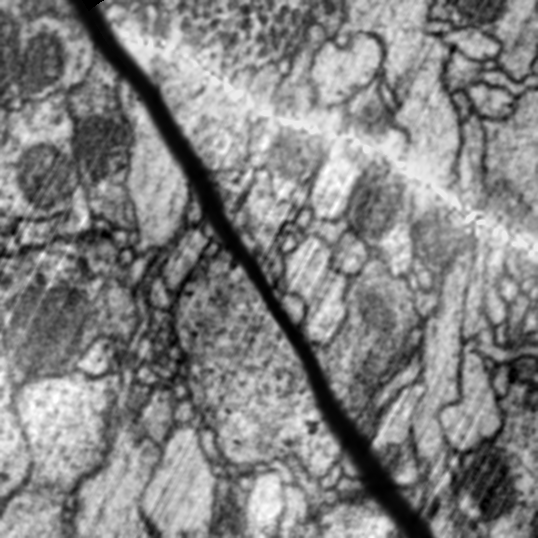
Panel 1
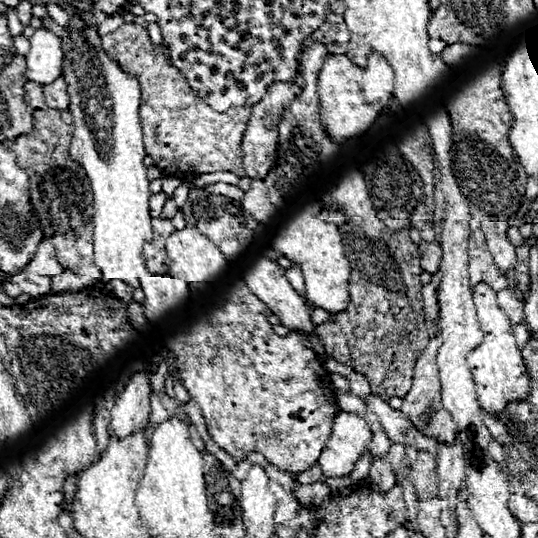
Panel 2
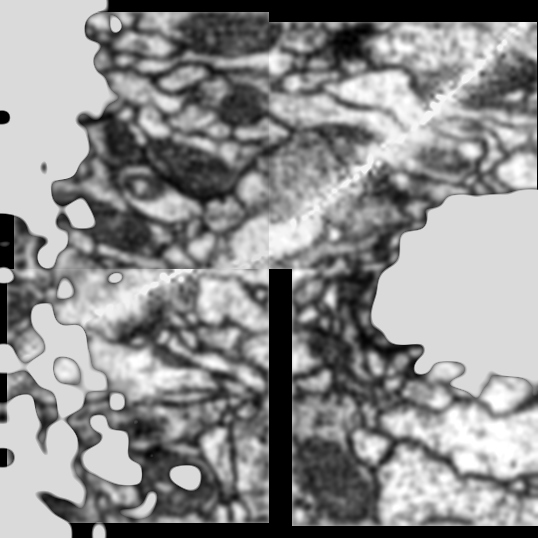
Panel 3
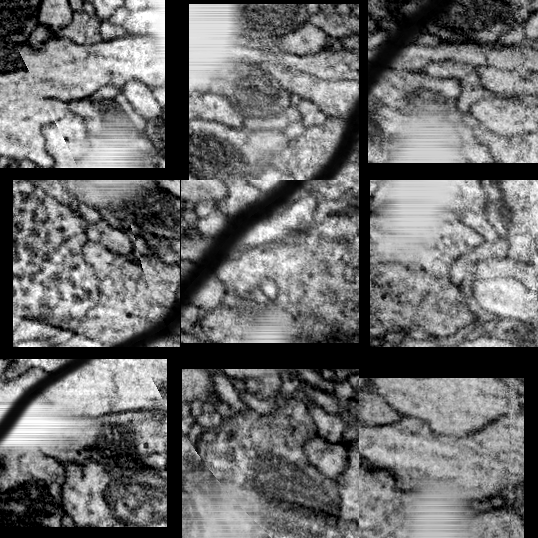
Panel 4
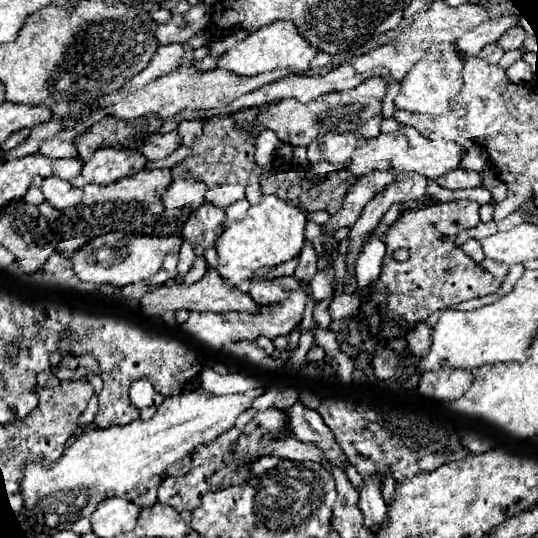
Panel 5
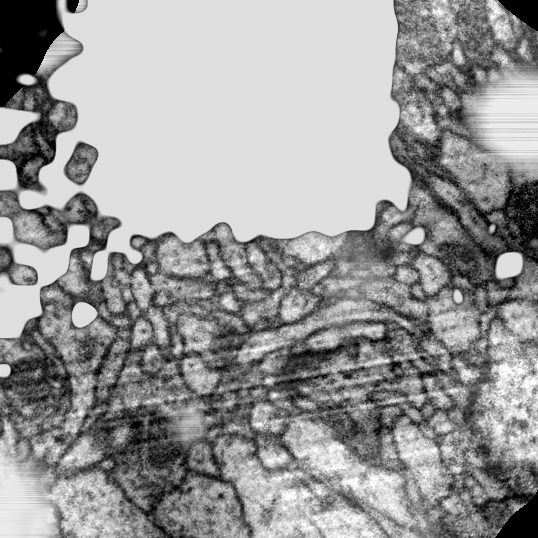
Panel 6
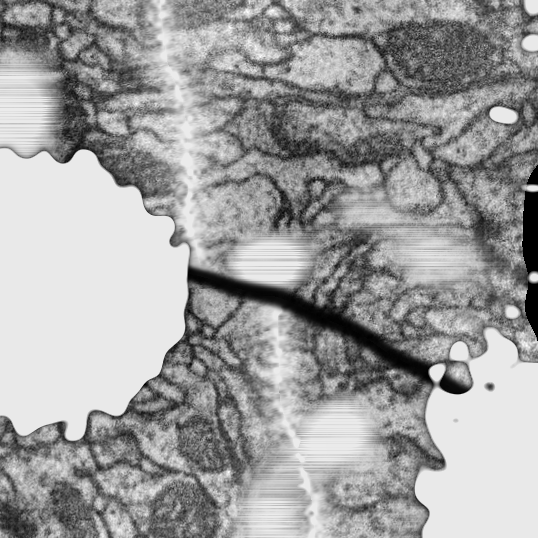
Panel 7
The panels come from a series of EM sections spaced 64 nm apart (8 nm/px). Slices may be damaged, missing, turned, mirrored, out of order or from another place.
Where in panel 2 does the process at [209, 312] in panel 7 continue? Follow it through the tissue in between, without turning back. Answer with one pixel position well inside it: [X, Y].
[196, 267]

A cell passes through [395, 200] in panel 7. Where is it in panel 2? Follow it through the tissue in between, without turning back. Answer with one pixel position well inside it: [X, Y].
[351, 438]

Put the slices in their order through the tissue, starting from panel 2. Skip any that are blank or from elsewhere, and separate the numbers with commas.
2, 1, 4, 3, 5, 6, 7

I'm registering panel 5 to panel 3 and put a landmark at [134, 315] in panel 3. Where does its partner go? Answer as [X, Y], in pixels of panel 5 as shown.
[190, 363]

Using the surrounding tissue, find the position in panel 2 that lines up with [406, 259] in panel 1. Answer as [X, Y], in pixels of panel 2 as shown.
[364, 201]

